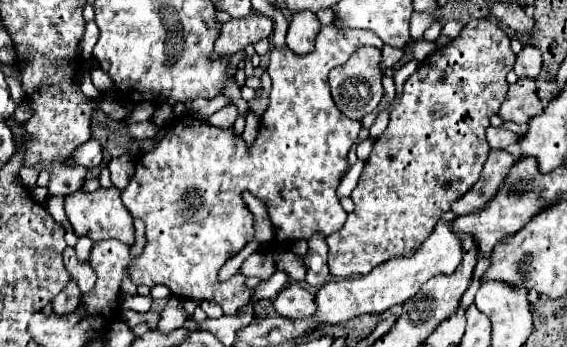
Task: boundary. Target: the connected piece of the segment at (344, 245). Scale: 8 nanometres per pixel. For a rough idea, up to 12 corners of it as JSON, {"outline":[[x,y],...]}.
{"outline":[[471,20],[405,80],[327,236],[411,254],[481,176],[515,54]]}

